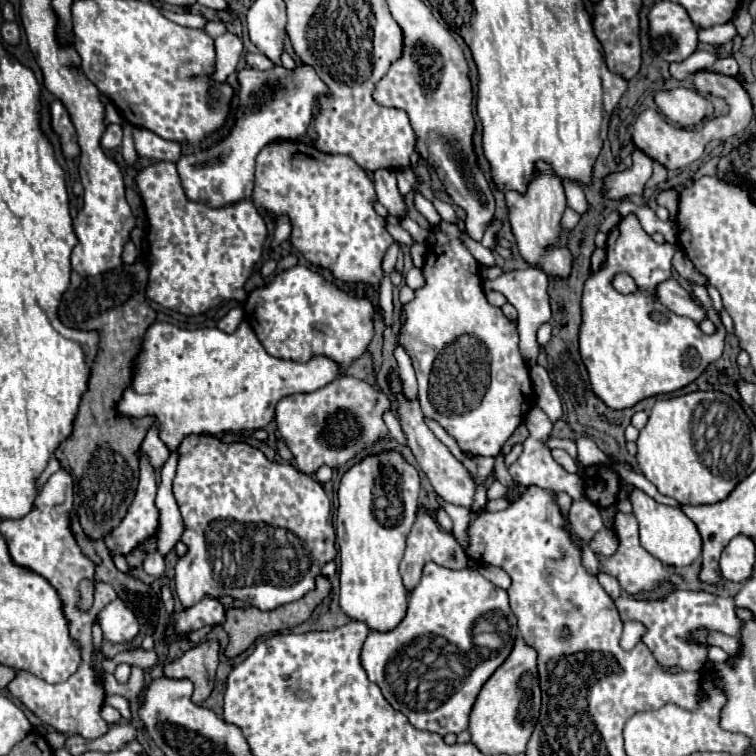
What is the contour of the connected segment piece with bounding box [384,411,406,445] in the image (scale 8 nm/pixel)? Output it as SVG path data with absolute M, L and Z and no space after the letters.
M388 411L388 413L384 415L384 421L386 421L388 429L390 429L390 435L392 435L400 445L406 445L406 435L404 435L404 431L402 431L402 427L400 427L400 421L394 417L392 411Z

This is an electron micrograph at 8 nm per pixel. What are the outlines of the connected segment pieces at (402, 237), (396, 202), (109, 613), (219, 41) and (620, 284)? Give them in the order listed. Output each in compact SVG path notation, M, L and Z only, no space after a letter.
M386 223L386 231L388 231L398 243L406 243L406 245L412 245L412 243L414 243L412 237L410 237L400 225L390 225L390 223Z
M378 169L374 173L374 187L376 187L378 201L388 209L388 215L402 219L406 215L406 205L404 205L404 197L398 191L398 185L396 185L396 173Z
M122 599L106 605L98 613L96 621L102 627L104 639L110 643L128 643L138 635L138 619Z
M224 33L214 39L216 43L216 73L214 81L226 81L242 57L242 41L234 33Z
M626 273L614 275L614 277L612 277L612 287L614 287L616 291L620 291L620 293L632 293L632 291L636 289L634 279L632 279L630 275L626 275Z

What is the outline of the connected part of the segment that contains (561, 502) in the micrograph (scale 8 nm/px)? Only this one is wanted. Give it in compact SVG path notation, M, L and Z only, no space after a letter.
M552 493L552 495L554 495L554 501L558 503L558 507L560 507L560 511L562 511L562 517L568 519L568 509L570 509L570 505L574 503L574 499L572 499L568 493Z

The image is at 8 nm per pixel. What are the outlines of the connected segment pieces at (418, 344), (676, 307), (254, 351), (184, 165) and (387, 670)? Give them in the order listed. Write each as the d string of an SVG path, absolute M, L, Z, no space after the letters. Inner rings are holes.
M442 220L442 229L436 231L436 245L432 245L432 251L424 263L426 287L416 289L416 297L404 305L406 321L400 329L398 341L410 355L416 369L422 413L438 421L468 453L496 457L516 427L526 419L526 413L534 407L536 397L532 397L534 389L528 375L528 365L518 349L516 325L506 319L502 309L486 301L478 277L478 261L458 239L460 231L464 231L462 221L458 221L458 225L450 225Z
M668 279L664 283L660 283L656 287L656 295L660 299L662 305L666 305L670 311L674 311L676 315L684 315L694 319L696 323L708 319L706 309L692 297L692 293L688 289L684 289L678 281Z
M156 321L152 329L146 331L146 343L142 343L142 359L138 359L138 363L142 363L142 367L138 367L130 391L122 395L118 411L134 417L154 415L158 419L162 441L170 449L168 465L172 461L172 467L162 467L156 495L158 509L162 511L156 551L162 557L174 551L184 533L184 521L172 495L172 479L180 459L176 449L182 439L192 433L216 435L220 431L264 429L274 419L276 405L282 397L312 393L342 375L342 367L324 355L314 355L306 363L268 355L246 321L242 321L230 335L216 327L188 331Z
M306 65L296 67L296 71L288 71L284 67L254 71L248 67L238 73L238 83L238 111L230 137L212 149L198 149L194 155L182 157L176 163L180 179L184 181L186 197L212 209L252 197L256 155L276 139L296 141L304 135L312 121L316 97L326 93L326 85L318 75L314 75L314 69Z
M426 563L422 581L418 587L410 593L408 613L400 621L400 625L386 633L370 633L364 649L362 649L362 665L368 673L368 679L374 681L380 689L384 699L400 713L408 717L408 721L422 731L446 735L446 733L462 733L468 727L468 715L472 711L472 705L476 701L476 695L484 687L484 683L492 677L492 673L506 661L510 655L514 641L518 637L516 617L508 603L508 593L496 585L492 585L486 577L482 577L476 569L464 567L464 569L446 569L436 563ZM478 619L506 619L508 631L500 635L504 639L504 647L500 651L494 651L492 657L482 659L480 653L474 647L474 625Z

